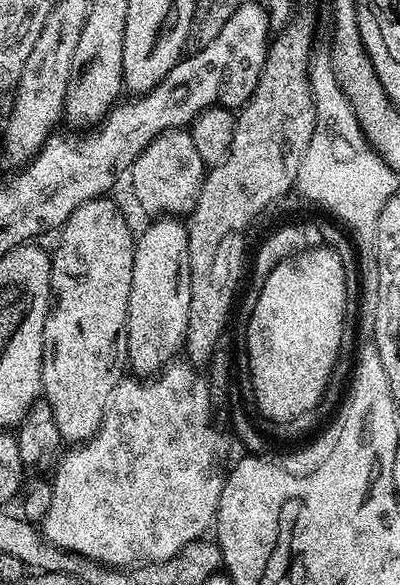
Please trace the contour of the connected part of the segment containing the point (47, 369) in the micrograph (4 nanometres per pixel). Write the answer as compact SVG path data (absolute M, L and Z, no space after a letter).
M105 196L95 198L89 202L81 204L77 210L64 222L59 231L60 243L56 246L56 251L51 251L52 260L52 301L48 308L46 324L44 325L44 359L42 360L42 376L40 385L42 387L42 398L50 404L54 412L54 424L58 424L58 432L64 437L65 443L79 444L88 441L98 432L102 424L102 416L108 407L110 396L114 388L120 383L121 378L126 374L126 363L128 361L128 305L130 304L130 280L134 280L134 252L136 243L134 241L134 230L128 227L128 222L124 219L124 214L111 202L111 197Z

